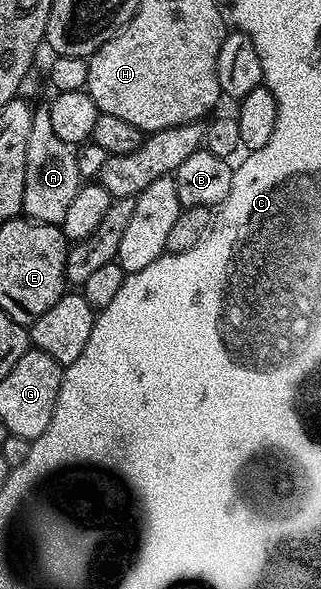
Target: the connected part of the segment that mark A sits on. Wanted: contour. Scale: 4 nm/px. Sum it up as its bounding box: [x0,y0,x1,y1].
[21,105,81,225]

